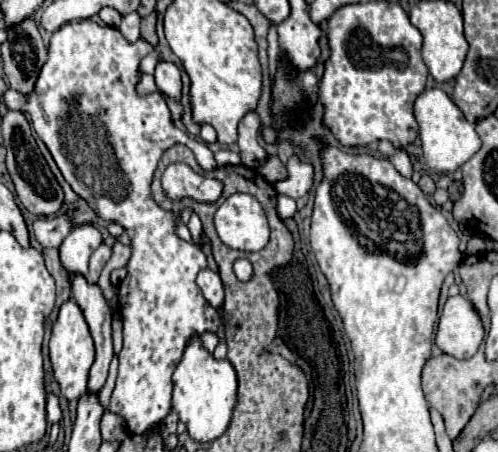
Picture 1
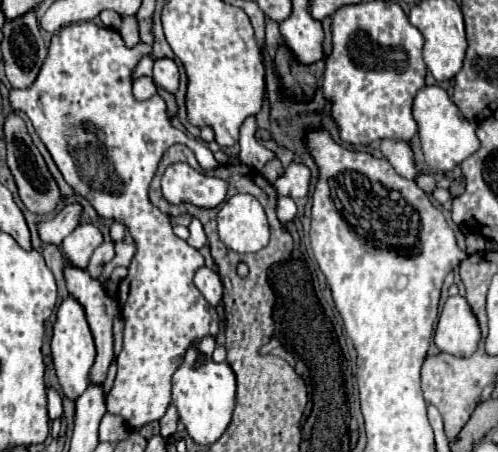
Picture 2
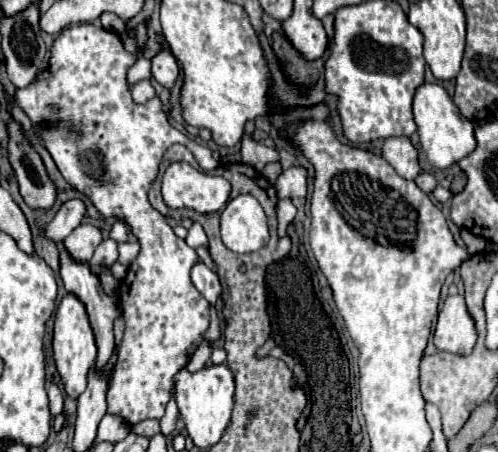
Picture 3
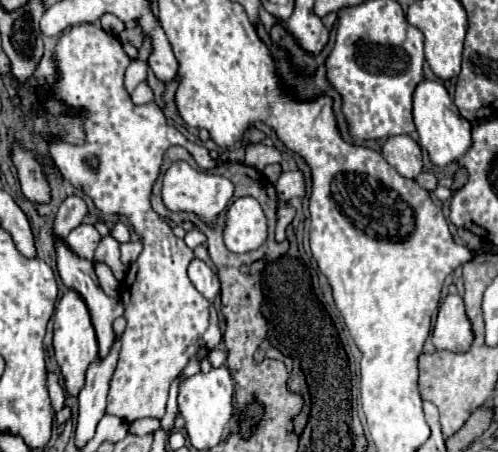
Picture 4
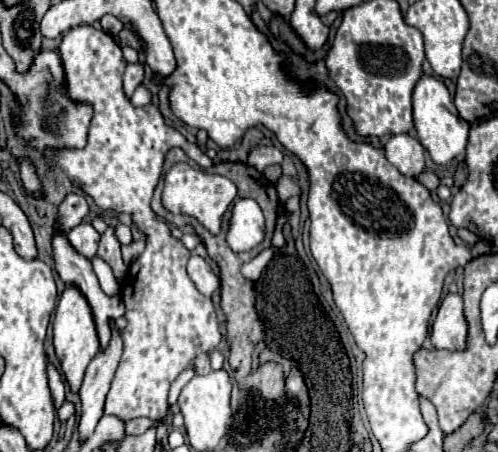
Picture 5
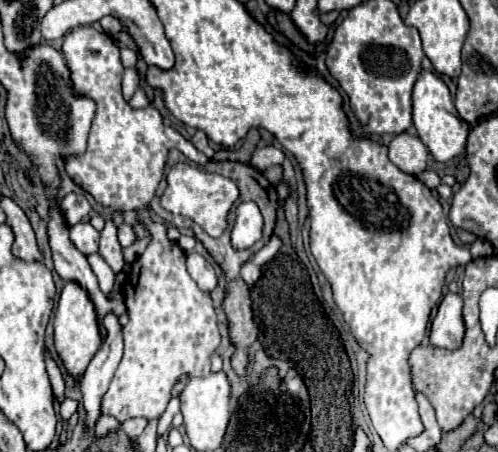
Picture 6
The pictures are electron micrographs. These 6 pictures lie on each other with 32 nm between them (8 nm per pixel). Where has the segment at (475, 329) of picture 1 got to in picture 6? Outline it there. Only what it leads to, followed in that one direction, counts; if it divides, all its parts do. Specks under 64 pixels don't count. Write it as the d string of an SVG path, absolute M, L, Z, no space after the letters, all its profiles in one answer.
M448 292L440 306L438 314L430 326L430 344L438 348L458 348L464 338L464 320L462 320L462 296Z

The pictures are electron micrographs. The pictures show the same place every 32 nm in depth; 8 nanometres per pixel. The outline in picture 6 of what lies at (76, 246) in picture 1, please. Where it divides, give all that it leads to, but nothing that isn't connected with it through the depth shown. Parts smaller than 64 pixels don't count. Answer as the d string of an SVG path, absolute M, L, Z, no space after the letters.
M78 222L76 226L70 228L70 240L82 254L98 252L98 238L100 232L90 222Z

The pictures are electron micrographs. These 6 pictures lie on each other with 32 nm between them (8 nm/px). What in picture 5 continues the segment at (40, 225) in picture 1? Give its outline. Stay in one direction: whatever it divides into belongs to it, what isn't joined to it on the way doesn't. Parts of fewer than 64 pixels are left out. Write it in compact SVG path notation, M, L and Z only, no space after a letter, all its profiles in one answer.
M68 194L62 202L62 206L58 208L58 222L60 222L62 232L68 232L76 224L80 224L88 216L88 212L90 212L90 208L88 208L88 202L84 196Z

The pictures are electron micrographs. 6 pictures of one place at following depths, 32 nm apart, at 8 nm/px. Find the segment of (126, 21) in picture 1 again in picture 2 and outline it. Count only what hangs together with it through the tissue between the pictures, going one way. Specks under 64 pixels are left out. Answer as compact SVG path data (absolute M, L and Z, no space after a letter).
M130 16L128 20L122 22L122 30L120 30L124 42L128 44L128 48L134 48L138 44L138 24L134 20L134 16Z

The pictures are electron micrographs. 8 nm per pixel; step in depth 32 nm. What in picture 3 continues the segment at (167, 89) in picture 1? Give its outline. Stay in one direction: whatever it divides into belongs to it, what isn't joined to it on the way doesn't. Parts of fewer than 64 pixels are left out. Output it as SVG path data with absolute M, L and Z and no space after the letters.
M160 34L162 50L152 58L152 76L166 88L170 88L178 78L178 64L166 46L166 38Z

